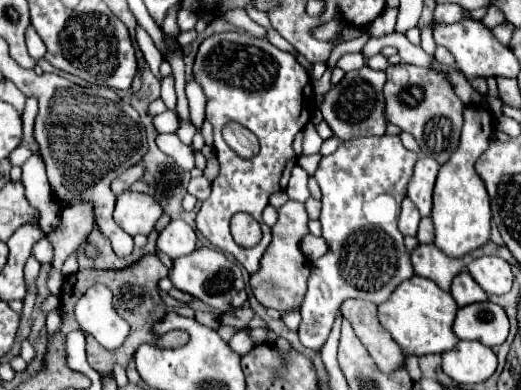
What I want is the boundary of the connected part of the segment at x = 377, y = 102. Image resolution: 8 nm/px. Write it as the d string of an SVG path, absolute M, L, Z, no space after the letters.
M363 66L359 70L347 72L345 78L335 84L325 96L317 96L319 108L323 112L323 118L331 126L333 134L341 140L353 140L359 136L383 136L387 128L385 120L385 72L373 70L369 66Z

